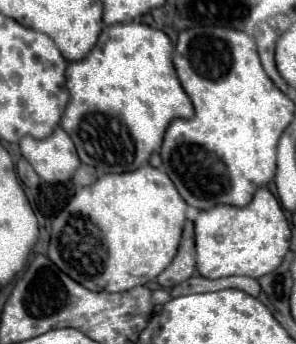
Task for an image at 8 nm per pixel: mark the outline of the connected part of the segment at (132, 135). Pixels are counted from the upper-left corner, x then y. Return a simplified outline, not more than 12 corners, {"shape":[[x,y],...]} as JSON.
{"shape":[[103,27],[67,65],[61,127],[99,173],[139,169],[193,117],[173,45]]}

